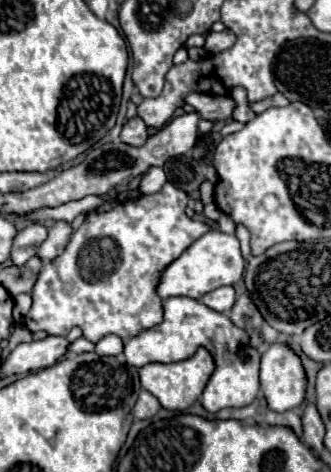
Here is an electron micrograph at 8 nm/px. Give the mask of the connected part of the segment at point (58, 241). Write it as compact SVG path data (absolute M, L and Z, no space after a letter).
M55 222L55 226L49 230L47 240L39 246L37 256L47 262L47 260L55 260L59 254L63 254L67 242L71 238L71 226L67 222Z

